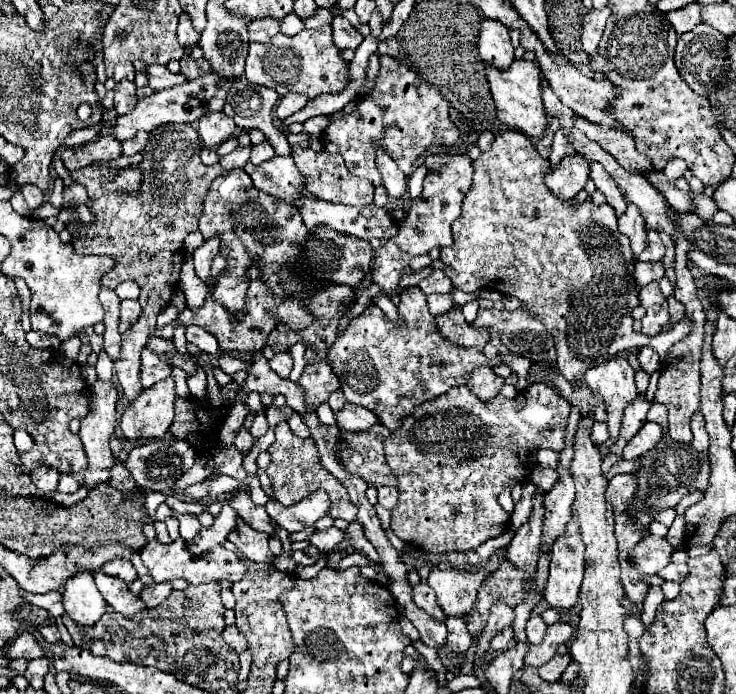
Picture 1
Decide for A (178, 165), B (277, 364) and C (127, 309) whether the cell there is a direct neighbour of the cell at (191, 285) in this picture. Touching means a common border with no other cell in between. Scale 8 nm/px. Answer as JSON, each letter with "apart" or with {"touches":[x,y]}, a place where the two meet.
{"A":{"touches":[180,270]},"B":"apart","C":"apart"}

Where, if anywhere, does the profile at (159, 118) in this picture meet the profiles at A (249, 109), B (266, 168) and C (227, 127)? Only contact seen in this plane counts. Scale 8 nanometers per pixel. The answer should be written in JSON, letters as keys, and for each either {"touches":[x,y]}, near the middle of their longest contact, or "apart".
{"A":{"touches":[228,93]},"B":"apart","C":{"touches":[208,113]}}

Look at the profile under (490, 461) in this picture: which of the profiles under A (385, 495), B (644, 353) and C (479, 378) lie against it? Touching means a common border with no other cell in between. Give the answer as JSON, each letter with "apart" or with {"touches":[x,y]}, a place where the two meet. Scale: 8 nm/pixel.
{"A":{"touches":[397,499]},"B":"apart","C":{"touches":[479,397]}}

